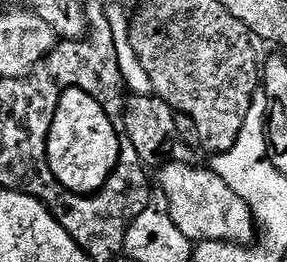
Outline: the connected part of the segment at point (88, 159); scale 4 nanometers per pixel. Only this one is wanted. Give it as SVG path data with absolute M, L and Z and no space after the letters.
M67 88L60 95L50 125L46 143L45 164L53 180L74 195L92 195L107 183L120 159L121 135L116 125L106 115L104 108L81 88Z

